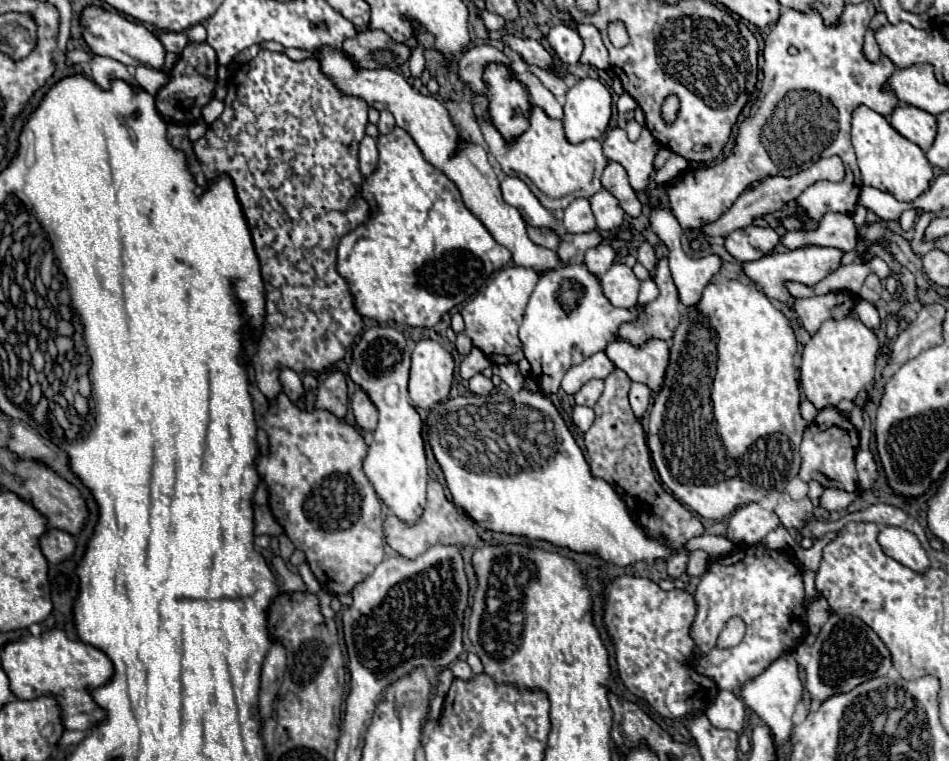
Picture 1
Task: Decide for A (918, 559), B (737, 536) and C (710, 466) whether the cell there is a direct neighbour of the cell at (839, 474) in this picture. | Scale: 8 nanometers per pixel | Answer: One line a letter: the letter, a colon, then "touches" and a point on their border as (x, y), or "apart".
A: apart
B: apart
C: touches (799, 449)

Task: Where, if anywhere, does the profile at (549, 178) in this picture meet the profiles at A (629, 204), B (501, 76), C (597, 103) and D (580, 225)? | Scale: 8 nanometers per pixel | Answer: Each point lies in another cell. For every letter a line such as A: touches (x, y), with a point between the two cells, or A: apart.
A: touches (602, 174)
B: touches (498, 128)
C: touches (572, 142)
D: touches (573, 200)

